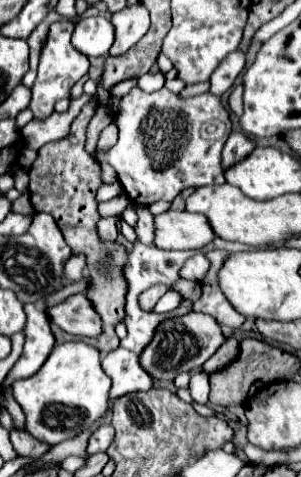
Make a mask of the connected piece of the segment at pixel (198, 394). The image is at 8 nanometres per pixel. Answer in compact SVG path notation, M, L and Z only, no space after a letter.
M193 372L191 376L191 396L195 402L199 404L207 404L207 396L209 396L209 376L201 374L201 372Z

